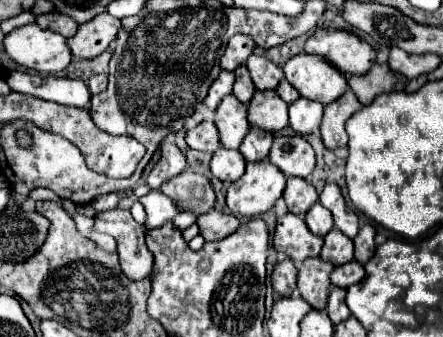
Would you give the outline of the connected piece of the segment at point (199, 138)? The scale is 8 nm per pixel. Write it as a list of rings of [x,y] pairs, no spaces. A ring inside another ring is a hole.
[[[204,121],[204,123],[196,125],[194,129],[190,129],[186,133],[186,143],[188,143],[188,147],[192,147],[196,151],[214,153],[220,147],[220,135],[218,135],[216,125],[212,121]]]

